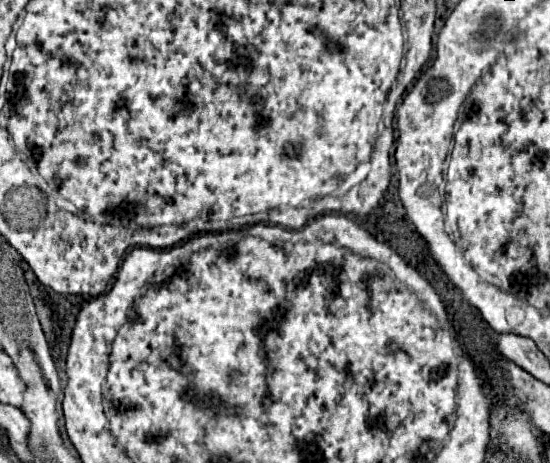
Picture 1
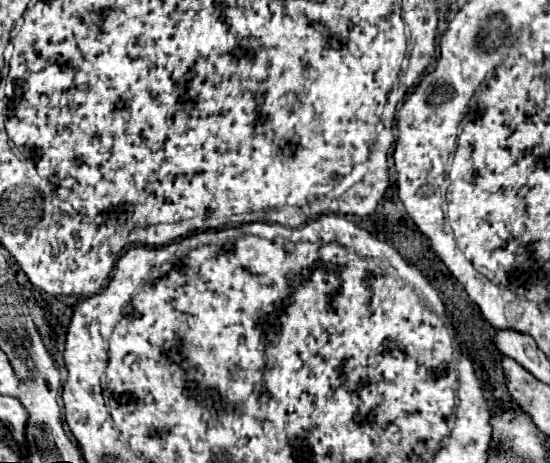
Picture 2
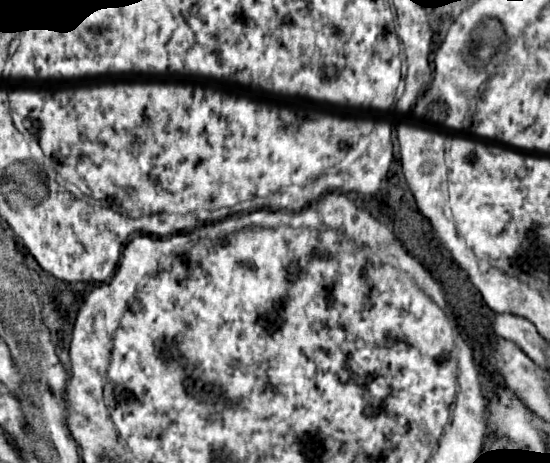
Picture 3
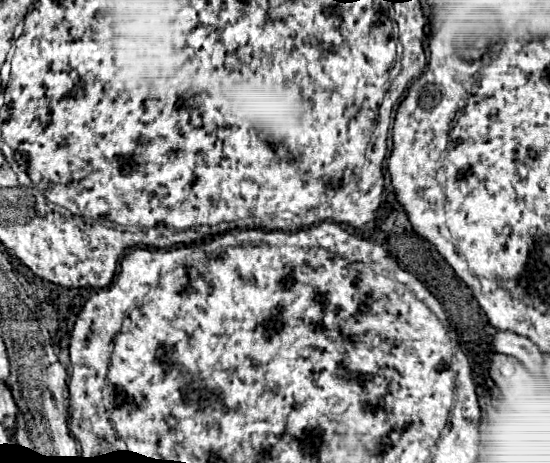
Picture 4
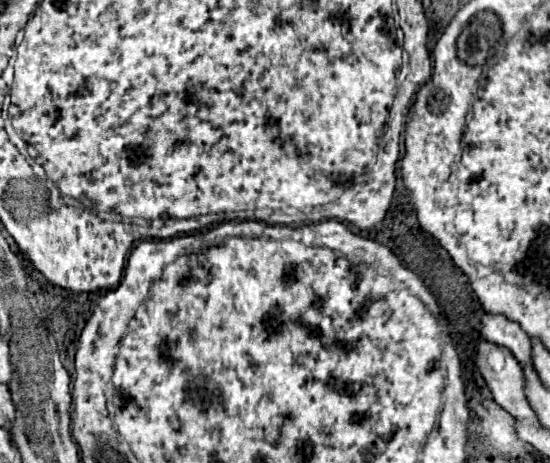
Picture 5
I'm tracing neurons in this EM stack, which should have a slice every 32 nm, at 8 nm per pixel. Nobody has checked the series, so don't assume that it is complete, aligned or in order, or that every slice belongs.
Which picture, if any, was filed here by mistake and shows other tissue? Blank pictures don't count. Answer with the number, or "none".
none

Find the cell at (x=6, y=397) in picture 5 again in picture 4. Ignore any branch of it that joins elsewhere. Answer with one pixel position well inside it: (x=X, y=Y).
(x=3, y=407)

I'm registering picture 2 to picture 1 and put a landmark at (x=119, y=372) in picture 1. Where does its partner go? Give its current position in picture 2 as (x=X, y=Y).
(x=118, y=367)

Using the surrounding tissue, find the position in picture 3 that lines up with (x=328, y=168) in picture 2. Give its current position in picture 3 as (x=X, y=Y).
(x=336, y=139)

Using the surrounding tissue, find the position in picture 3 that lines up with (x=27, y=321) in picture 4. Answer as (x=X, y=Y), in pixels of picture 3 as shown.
(x=30, y=321)

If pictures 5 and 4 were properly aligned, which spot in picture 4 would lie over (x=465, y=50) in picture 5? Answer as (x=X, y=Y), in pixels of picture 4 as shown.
(x=462, y=47)

